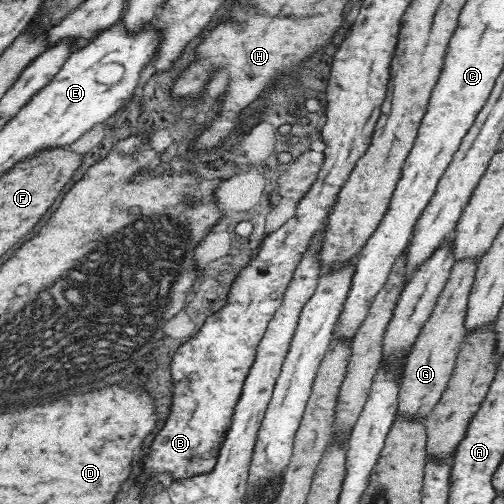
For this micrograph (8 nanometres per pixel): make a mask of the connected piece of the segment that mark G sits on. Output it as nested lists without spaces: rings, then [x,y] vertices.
[[[472,257],[461,258],[453,264],[448,282],[439,294],[432,314],[424,323],[406,358],[397,414],[425,419],[446,390],[456,366],[460,346],[467,333],[465,318],[468,314],[468,298],[472,284],[476,280],[476,268],[478,260]]]

